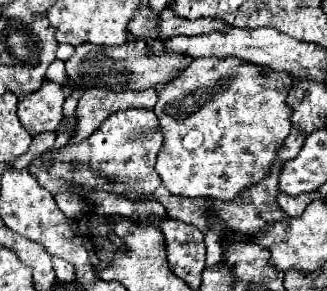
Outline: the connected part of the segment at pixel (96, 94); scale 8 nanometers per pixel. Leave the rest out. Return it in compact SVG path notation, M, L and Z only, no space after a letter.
M90 88L78 100L76 136L70 142L78 144L78 142L86 140L92 132L96 132L100 128L100 124L112 112L120 112L120 110L128 110L128 108L154 108L156 100L158 100L158 92L154 88L148 88L142 92L132 92L132 90L108 92L108 90Z

